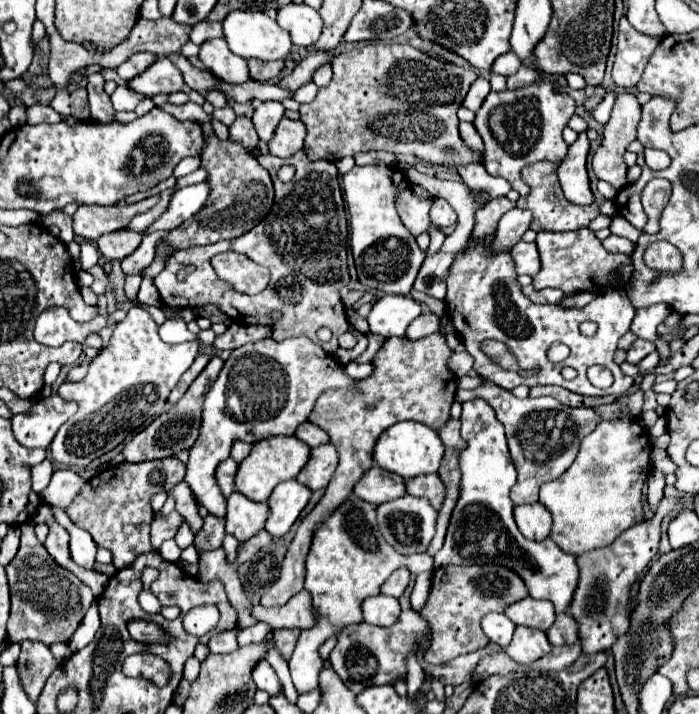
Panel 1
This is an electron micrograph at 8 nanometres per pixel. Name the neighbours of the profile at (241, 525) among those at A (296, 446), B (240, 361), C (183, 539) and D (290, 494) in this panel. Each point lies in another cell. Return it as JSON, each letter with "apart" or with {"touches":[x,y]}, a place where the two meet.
{"A":{"touches":[250,498]},"B":{"touches":[225,508]},"C":"apart","D":{"touches":[268,515]}}

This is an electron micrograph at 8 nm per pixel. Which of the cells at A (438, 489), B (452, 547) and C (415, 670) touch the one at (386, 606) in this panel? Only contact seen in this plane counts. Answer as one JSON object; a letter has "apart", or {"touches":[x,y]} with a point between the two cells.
{"A":"apart","B":"apart","C":"apart"}

